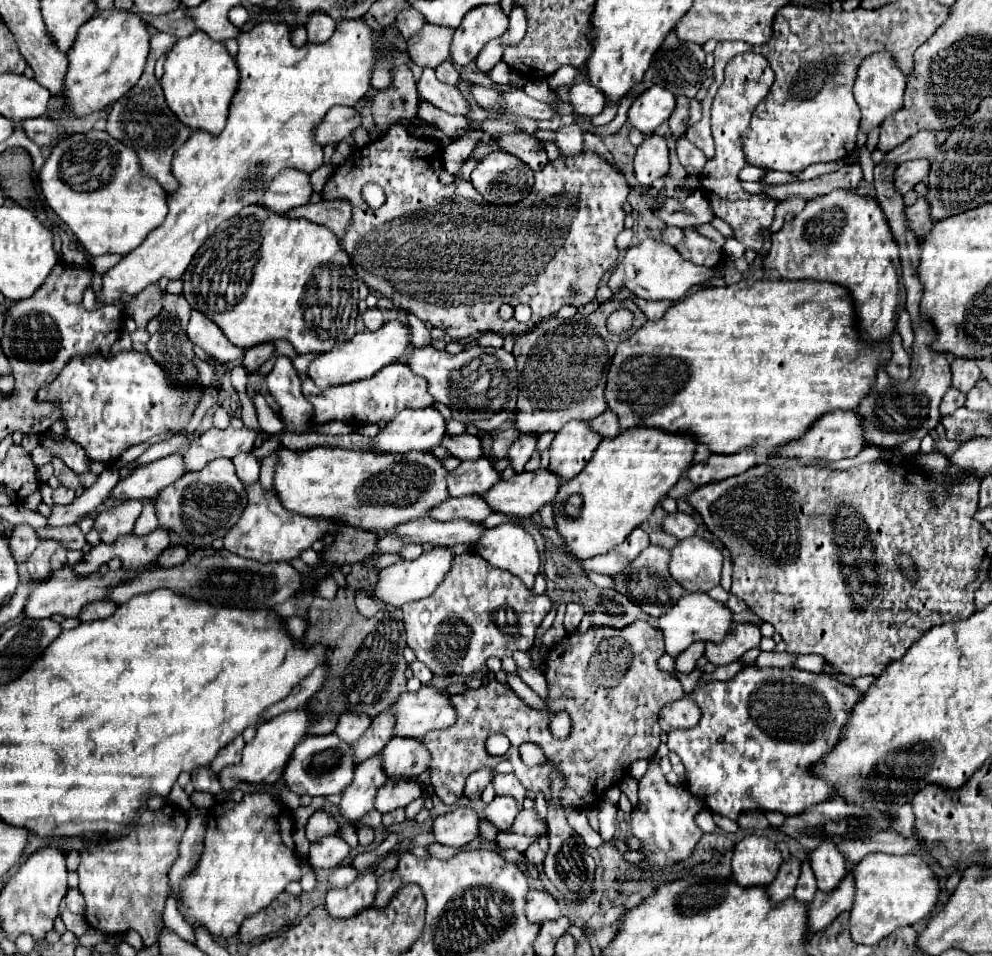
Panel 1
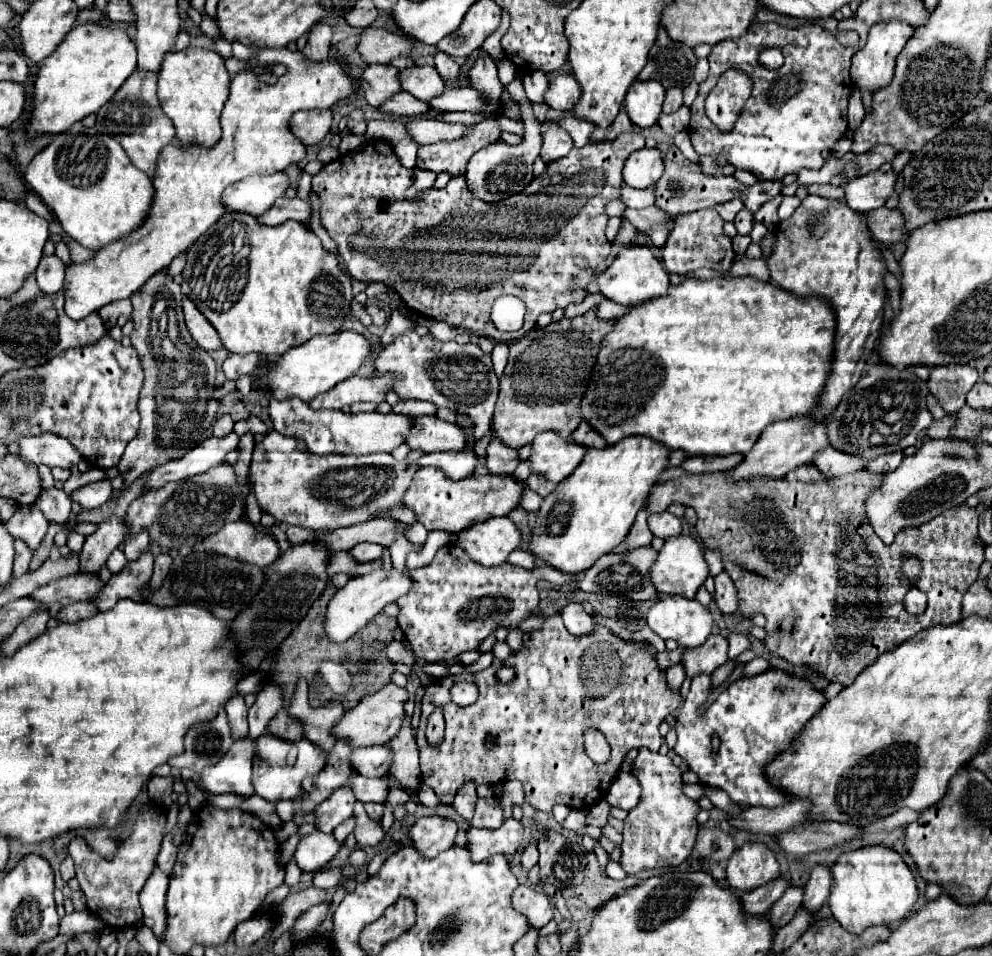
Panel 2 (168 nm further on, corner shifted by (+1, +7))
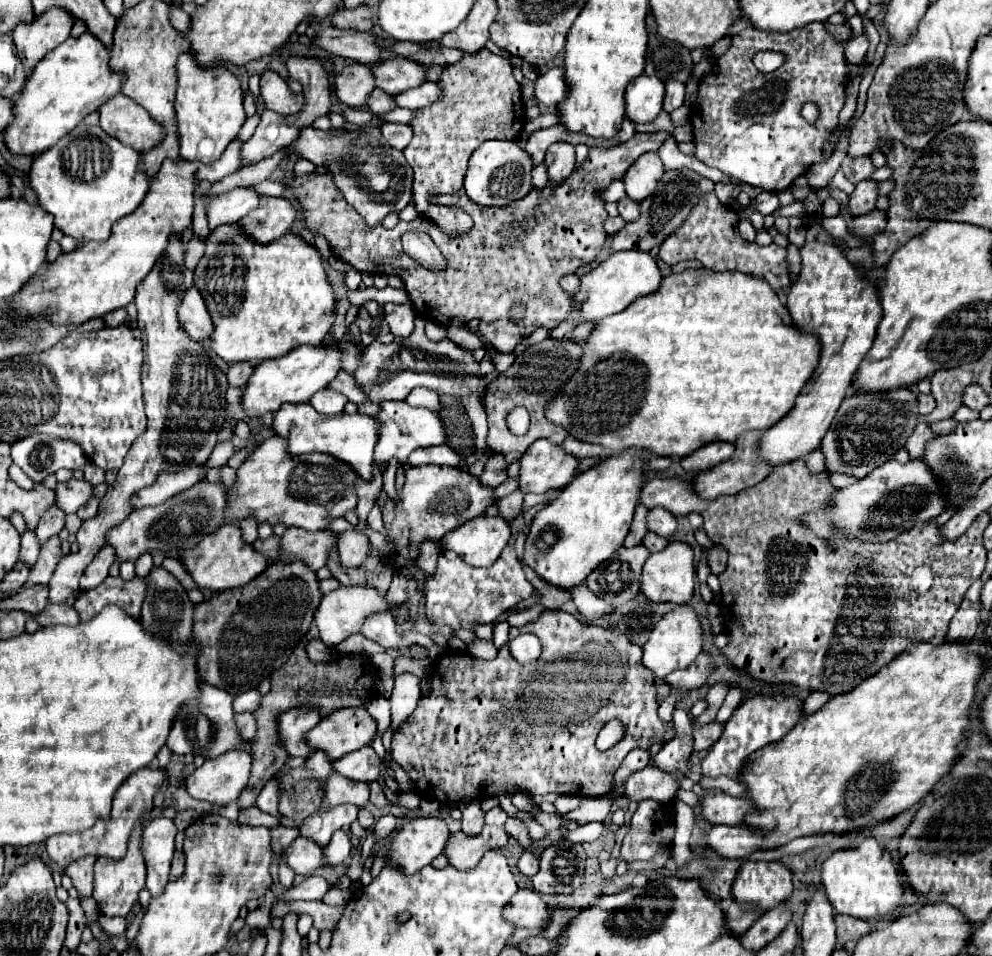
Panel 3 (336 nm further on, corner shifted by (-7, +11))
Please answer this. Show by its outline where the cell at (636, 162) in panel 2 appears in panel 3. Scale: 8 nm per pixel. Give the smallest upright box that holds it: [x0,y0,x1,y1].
[621,152,665,202]

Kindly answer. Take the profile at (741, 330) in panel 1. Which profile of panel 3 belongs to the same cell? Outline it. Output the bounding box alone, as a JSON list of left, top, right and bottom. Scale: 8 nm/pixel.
[545,268,819,458]

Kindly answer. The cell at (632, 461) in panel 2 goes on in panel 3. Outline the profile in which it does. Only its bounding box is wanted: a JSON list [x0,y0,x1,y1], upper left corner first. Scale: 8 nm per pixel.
[523,448,647,590]

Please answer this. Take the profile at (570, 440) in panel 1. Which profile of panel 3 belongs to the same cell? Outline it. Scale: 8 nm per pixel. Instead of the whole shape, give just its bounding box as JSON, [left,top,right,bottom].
[519,440,577,494]

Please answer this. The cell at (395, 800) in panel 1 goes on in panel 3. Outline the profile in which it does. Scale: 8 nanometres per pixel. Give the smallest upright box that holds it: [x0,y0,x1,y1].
[321,774,369,810]

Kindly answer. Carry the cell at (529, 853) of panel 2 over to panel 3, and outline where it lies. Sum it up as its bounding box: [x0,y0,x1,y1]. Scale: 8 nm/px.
[517,852,539,876]

